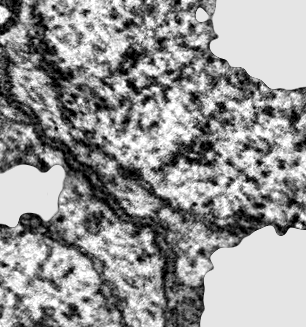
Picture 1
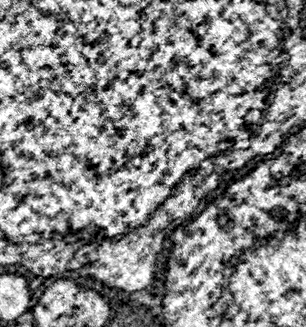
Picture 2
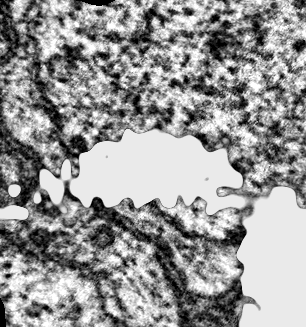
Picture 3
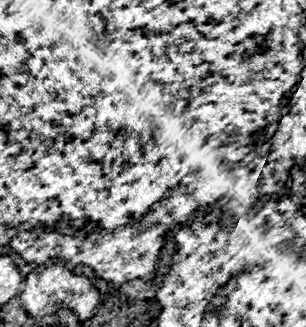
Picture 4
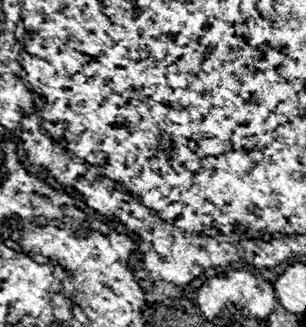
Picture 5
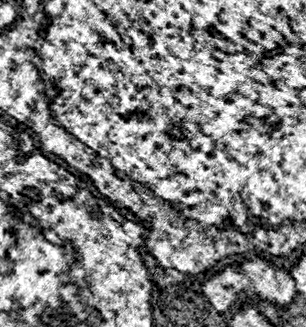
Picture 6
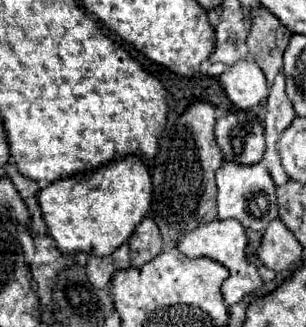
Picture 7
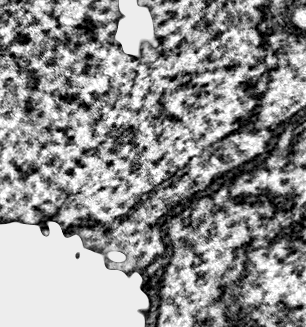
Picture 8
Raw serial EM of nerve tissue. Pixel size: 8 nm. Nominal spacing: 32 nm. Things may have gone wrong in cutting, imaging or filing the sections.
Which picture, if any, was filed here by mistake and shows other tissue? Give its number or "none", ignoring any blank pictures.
7

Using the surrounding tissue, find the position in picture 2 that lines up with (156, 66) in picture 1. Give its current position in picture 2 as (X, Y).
(163, 73)

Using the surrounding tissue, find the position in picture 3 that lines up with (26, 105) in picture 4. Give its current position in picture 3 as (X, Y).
(301, 110)

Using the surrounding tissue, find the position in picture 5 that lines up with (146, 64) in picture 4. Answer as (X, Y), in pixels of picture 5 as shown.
(169, 69)

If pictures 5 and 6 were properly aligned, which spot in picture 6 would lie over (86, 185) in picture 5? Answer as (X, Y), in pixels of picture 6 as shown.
(97, 173)

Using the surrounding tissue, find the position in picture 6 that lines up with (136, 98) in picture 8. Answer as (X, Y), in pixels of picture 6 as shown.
(167, 93)

